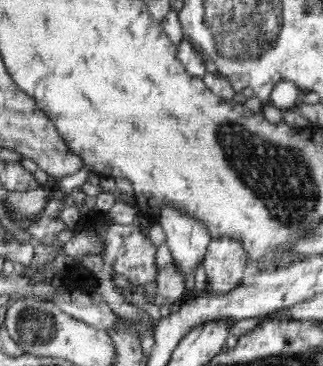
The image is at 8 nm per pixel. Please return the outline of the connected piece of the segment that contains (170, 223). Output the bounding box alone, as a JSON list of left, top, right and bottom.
[158,208,211,275]

